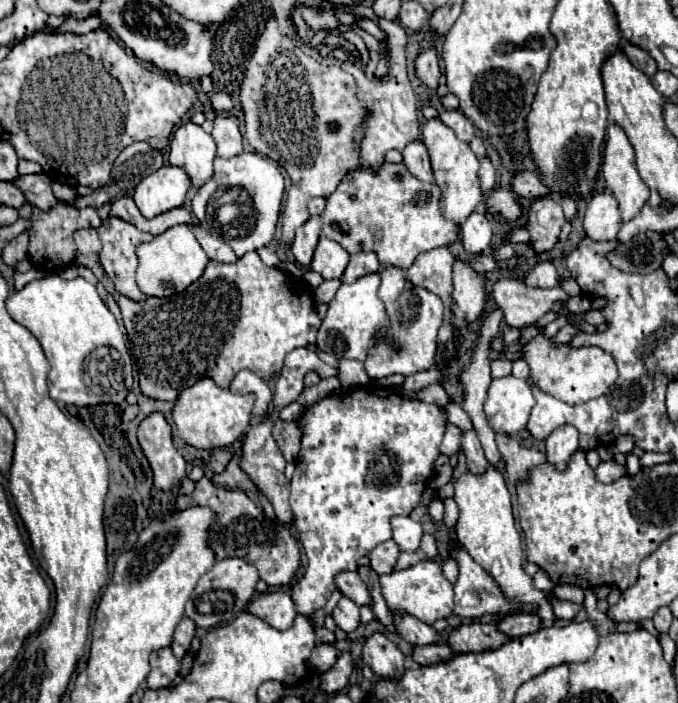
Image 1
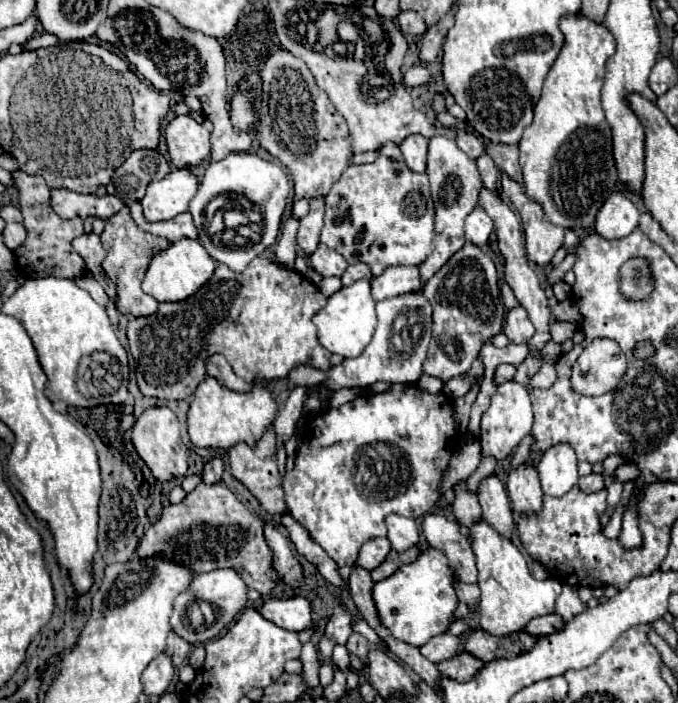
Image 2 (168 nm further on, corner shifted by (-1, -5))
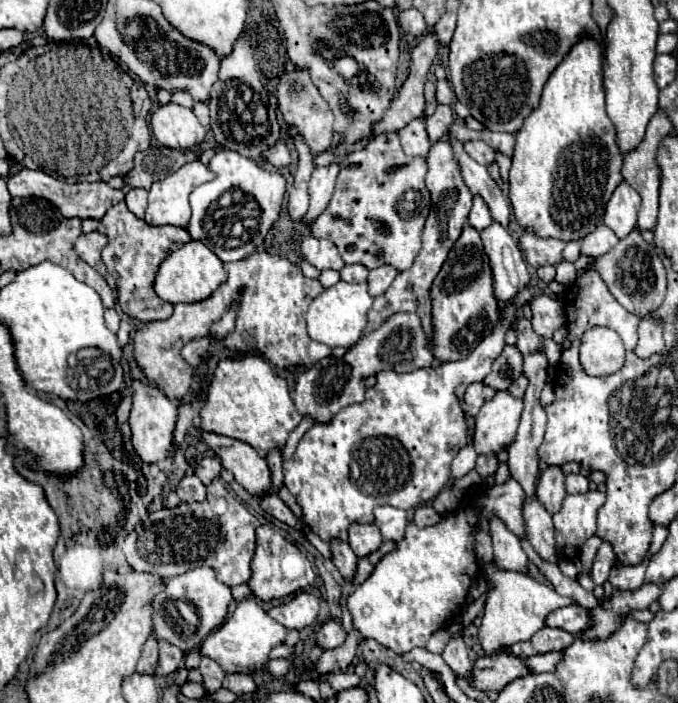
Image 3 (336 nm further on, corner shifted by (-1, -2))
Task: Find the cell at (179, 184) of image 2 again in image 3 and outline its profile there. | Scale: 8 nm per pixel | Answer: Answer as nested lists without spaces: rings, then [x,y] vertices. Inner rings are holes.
[[[199,159],[185,163],[173,175],[157,181],[149,189],[149,207],[145,213],[145,221],[149,225],[179,225],[187,227],[191,207],[189,193],[195,183],[203,185],[213,179],[209,167],[205,167]]]

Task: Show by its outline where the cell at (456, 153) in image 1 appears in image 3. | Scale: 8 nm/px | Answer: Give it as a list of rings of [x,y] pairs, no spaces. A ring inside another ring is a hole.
[[[437,141],[433,143],[433,147],[429,149],[427,155],[427,177],[425,177],[425,185],[431,193],[431,213],[427,217],[425,223],[425,231],[423,231],[423,249],[419,251],[419,255],[413,261],[413,267],[399,273],[397,279],[391,283],[389,291],[385,291],[385,295],[379,295],[369,311],[369,327],[365,333],[377,329],[389,315],[397,313],[397,311],[413,311],[417,315],[421,315],[421,323],[431,339],[433,327],[431,327],[431,299],[429,299],[429,287],[437,275],[437,271],[441,269],[443,261],[447,259],[451,247],[455,245],[455,241],[459,239],[463,225],[467,223],[467,215],[471,211],[471,201],[473,195],[469,191],[469,187],[465,185],[463,177],[461,177],[461,169],[459,163],[453,155],[453,145],[449,141]]]

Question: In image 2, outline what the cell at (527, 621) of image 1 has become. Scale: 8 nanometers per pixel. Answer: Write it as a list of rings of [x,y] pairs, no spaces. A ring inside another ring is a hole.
[[[547,614],[547,616],[539,616],[539,618],[533,618],[525,632],[533,634],[533,636],[547,636],[547,634],[553,634],[557,630],[561,630],[565,626],[565,620],[559,616],[559,614]]]

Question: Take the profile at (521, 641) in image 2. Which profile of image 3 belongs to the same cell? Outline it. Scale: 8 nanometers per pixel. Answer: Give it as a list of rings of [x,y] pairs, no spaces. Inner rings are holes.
[[[543,627],[529,641],[515,643],[513,647],[503,647],[501,653],[525,659],[525,657],[531,657],[531,655],[541,655],[541,653],[549,653],[549,651],[561,651],[561,649],[569,647],[573,641],[575,641],[573,635],[567,633],[567,631]]]

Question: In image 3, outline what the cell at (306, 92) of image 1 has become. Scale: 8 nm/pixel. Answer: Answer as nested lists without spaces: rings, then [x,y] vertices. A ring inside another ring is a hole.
[[[299,67],[285,71],[277,83],[275,95],[277,95],[279,111],[283,113],[283,121],[287,125],[287,135],[291,139],[301,135],[307,147],[311,149],[313,157],[325,153],[333,145],[333,113],[331,113],[331,107],[321,97],[321,93],[317,91],[317,87],[313,85],[309,73]]]

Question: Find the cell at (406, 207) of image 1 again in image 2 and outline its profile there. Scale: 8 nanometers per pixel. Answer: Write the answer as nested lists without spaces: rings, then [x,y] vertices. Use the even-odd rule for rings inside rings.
[[[381,146],[377,150],[377,158],[371,164],[349,166],[345,174],[333,184],[331,192],[325,198],[325,224],[321,230],[321,242],[333,250],[337,250],[349,264],[365,262],[373,276],[379,276],[389,266],[417,266],[421,264],[433,250],[433,198],[429,194],[427,174],[417,174],[409,170],[403,162],[399,146]]]

